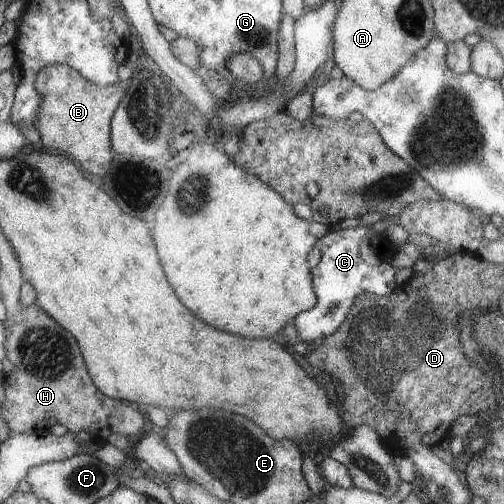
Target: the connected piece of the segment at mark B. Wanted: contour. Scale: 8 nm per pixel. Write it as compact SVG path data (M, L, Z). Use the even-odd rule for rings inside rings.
M62 62L44 67L36 77L35 87L42 97L35 120L42 144L50 150L59 150L74 161L77 160L86 172L104 178L110 163L117 158L111 147L111 120L124 96L125 84L116 82L111 85L97 85L86 80L77 69L70 68L70 65Z

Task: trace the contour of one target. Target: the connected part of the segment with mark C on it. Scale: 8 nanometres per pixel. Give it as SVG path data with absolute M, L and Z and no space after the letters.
M358 225L342 230L330 227L315 246L321 252L320 262L311 270L317 304L294 318L299 341L306 343L335 334L344 323L349 309L358 300L359 293L386 297L399 286L395 277L398 268L390 260L393 245L383 234L373 231L371 226Z

